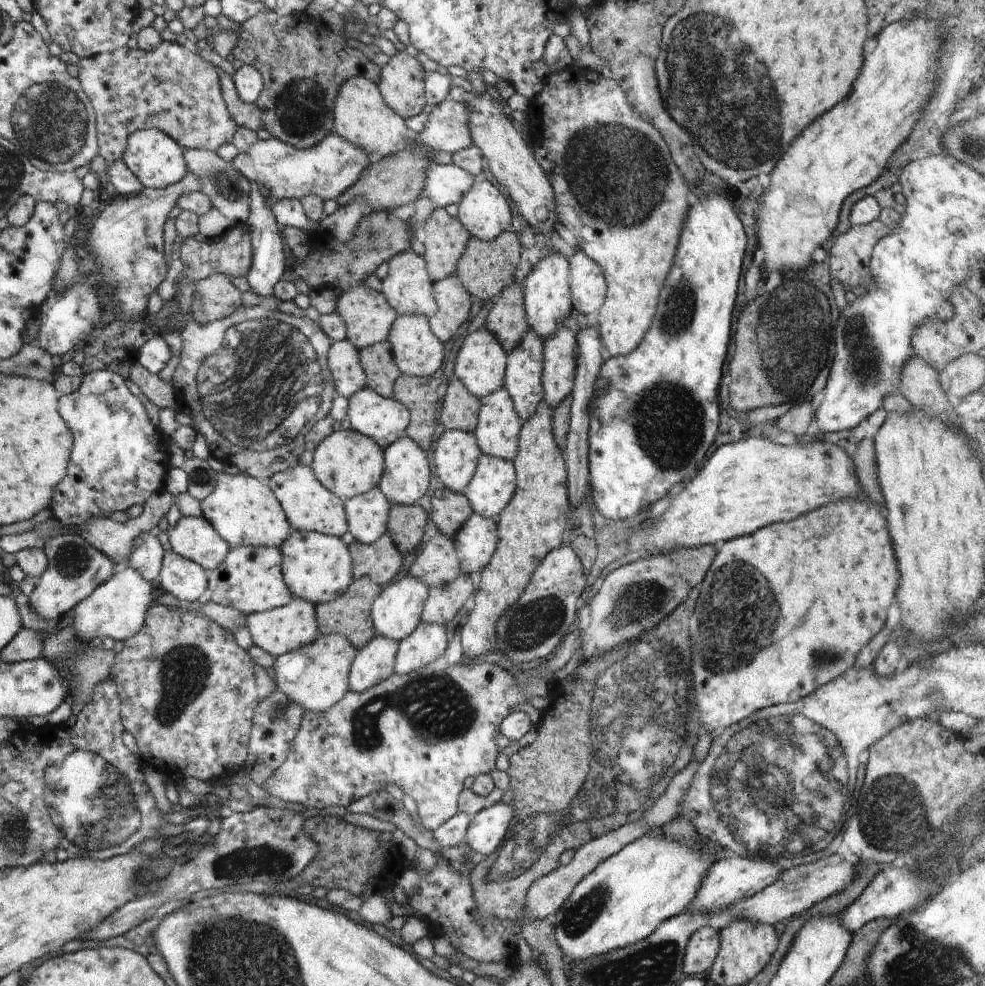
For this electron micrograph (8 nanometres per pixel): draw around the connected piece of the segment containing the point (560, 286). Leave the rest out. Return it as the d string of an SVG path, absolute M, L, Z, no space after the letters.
M552 253L540 262L536 262L521 284L527 323L542 339L554 336L556 330L563 327L566 317L571 316L573 304L570 290L569 259L562 253Z

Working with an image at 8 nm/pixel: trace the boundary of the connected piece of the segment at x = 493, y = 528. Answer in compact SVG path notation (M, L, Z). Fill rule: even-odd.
M473 512L453 541L463 574L482 570L490 562L499 541L497 521Z

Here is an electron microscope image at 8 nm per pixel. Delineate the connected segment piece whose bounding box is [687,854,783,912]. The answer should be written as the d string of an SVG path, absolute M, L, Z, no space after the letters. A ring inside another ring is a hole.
M764 854L762 857L741 857L738 855L736 858L717 860L708 870L704 882L698 888L696 898L692 900L692 904L687 909L691 909L692 912L702 912L702 910L712 912L712 910L728 908L744 898L754 896L756 892L760 892L783 876L783 870L778 868L776 864L774 865L773 860L774 858L768 854Z

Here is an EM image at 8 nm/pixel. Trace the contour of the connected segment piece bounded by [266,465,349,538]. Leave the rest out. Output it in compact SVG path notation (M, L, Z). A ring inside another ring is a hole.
M296 465L288 470L278 472L269 478L266 483L274 492L278 502L284 509L284 514L292 530L307 530L341 538L348 532L347 518L343 499L324 488L309 466Z

